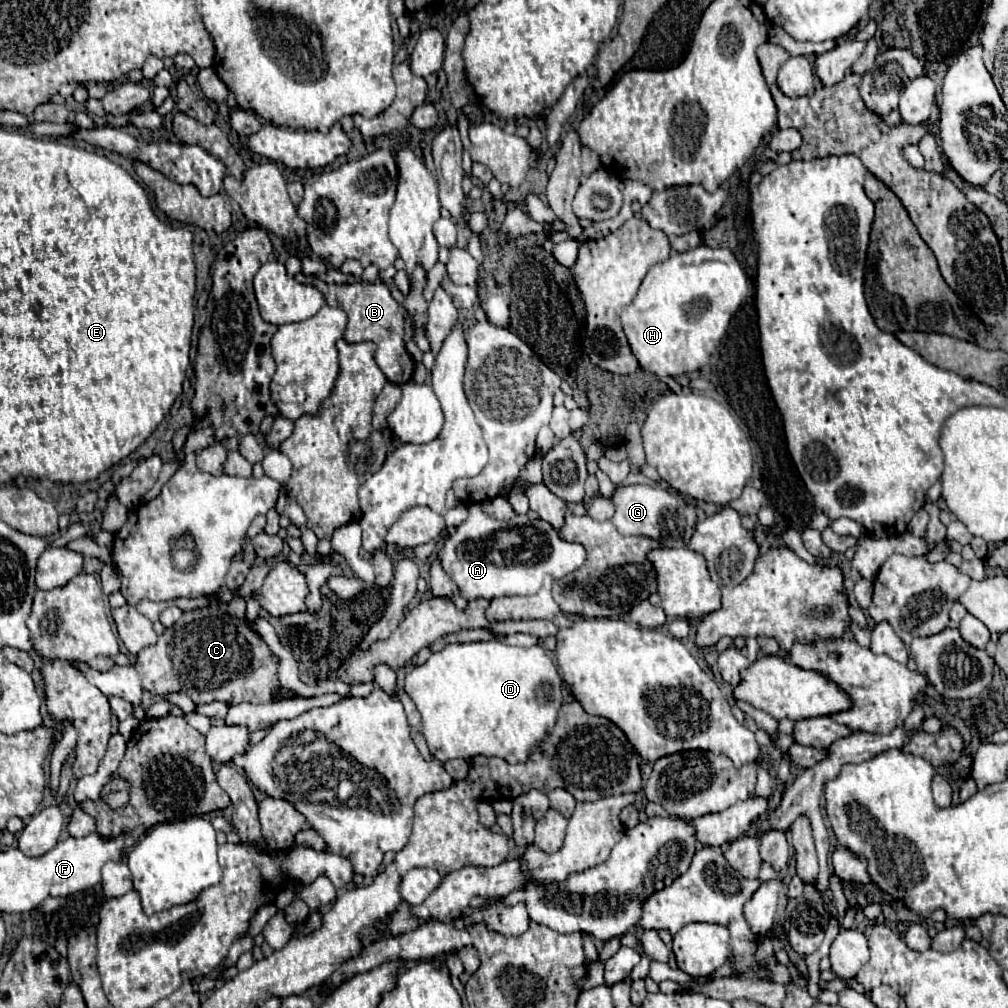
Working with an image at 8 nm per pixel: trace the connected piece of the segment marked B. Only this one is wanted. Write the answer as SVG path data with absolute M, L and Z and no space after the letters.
M315 276L315 287L324 294L326 303L332 307L340 307L348 313L348 327L344 339L348 343L362 343L372 341L380 349L376 351L376 363L388 381L402 385L408 383L414 375L414 361L406 349L404 341L404 313L402 305L394 301L390 289L382 283L352 283L352 285L327 284Z

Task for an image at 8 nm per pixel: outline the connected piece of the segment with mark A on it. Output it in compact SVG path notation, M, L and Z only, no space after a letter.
M478 503L470 505L470 515L468 519L458 525L456 533L448 537L448 541L444 541L444 545L438 551L438 557L442 561L444 571L456 581L456 585L460 587L464 599L496 599L496 597L512 597L512 595L534 595L544 581L544 575L550 573L552 579L562 579L566 575L570 575L572 571L576 571L578 567L582 567L582 563L586 561L586 549L580 543L568 543L564 539L558 537L556 529L550 527L550 523L542 521L542 519L534 519L528 521L526 515L516 515L514 519L508 521L496 521L492 517L488 517Z

